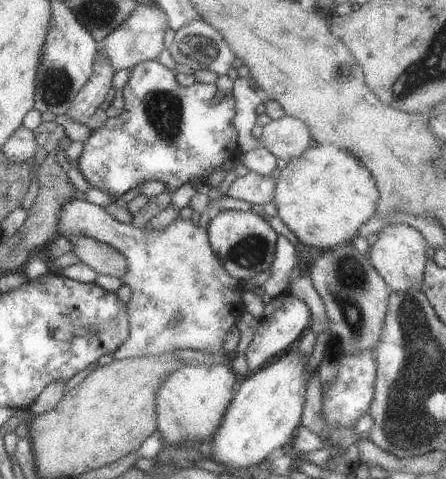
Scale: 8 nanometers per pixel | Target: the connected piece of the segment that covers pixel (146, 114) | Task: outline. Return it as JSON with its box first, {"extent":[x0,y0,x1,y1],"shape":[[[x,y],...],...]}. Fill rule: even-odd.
{"extent":[76,60,240,203],"shape":[[[157,60],[139,62],[131,69],[129,79],[122,87],[121,112],[107,118],[101,127],[90,132],[82,143],[81,153],[76,160],[77,169],[90,188],[101,189],[116,203],[119,195],[139,182],[145,186],[149,180],[161,181],[165,190],[174,192],[195,177],[205,180],[219,165],[233,161],[238,156],[240,151],[236,144],[236,131],[231,125],[235,113],[232,94],[220,97],[217,105],[211,105],[211,99],[218,97],[214,83],[193,82],[188,87],[180,86],[175,81],[175,72]]]}

